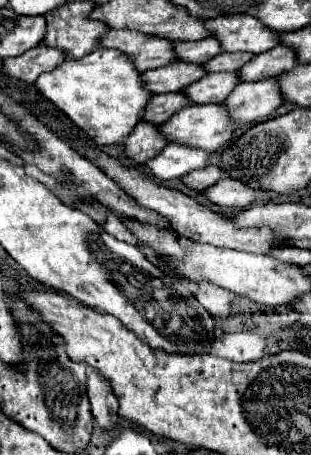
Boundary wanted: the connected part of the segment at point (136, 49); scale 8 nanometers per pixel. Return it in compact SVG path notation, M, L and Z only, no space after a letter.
M111 30L101 38L101 46L127 54L139 72L165 66L175 58L171 40L153 38L135 30Z

